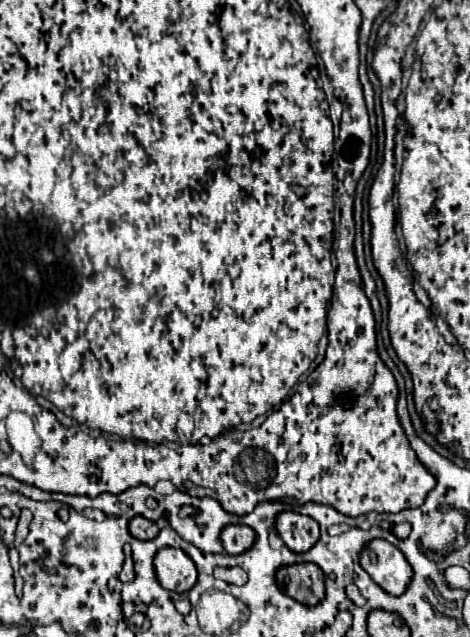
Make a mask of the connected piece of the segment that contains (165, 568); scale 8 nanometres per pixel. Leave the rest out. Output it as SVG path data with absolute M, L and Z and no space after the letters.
M165 547L157 553L155 573L165 589L177 593L187 593L197 583L195 563L181 549L173 547Z

